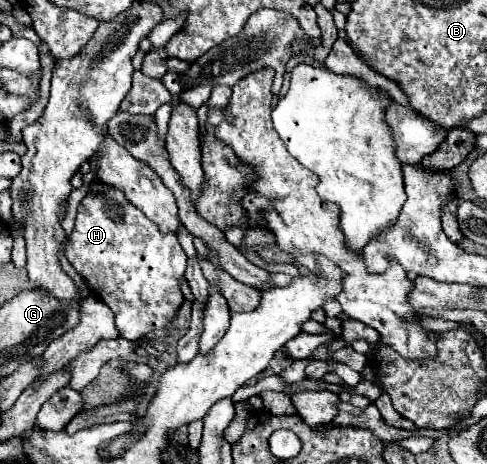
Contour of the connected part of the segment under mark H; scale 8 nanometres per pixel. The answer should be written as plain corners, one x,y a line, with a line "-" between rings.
109,188
105,194
89,194
81,200
77,208
75,228
69,234
65,254
73,268
85,278
93,296
101,298
113,310
119,336
127,340
139,340
153,330
165,328
183,302
179,278
185,274
187,256
181,244
173,234
161,234
155,222
145,218
145,214
137,210
133,204
125,202
121,190

